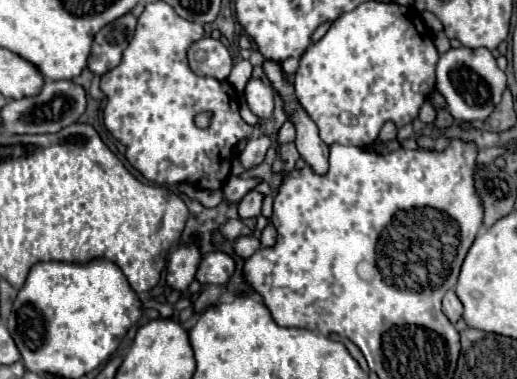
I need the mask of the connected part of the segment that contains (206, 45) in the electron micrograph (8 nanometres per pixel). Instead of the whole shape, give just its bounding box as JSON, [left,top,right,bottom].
[188,36,232,82]

